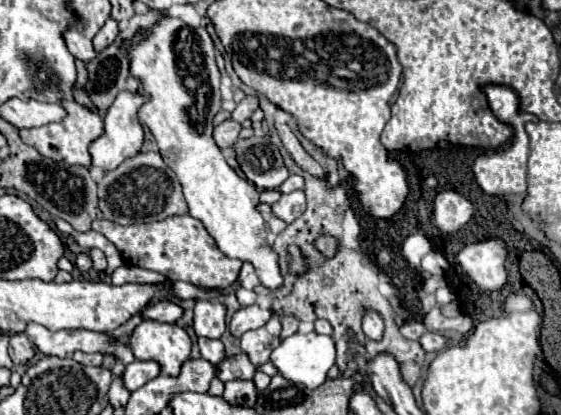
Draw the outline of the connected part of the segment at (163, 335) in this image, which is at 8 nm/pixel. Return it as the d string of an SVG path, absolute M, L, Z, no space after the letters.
M143 319L133 329L129 345L135 359L157 361L161 365L161 373L173 377L191 353L191 339L185 329L175 323L159 323L153 319Z

